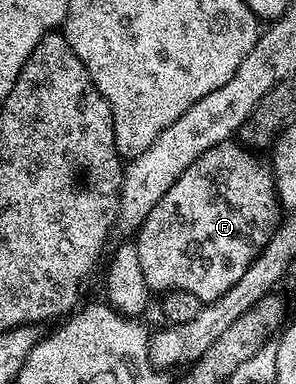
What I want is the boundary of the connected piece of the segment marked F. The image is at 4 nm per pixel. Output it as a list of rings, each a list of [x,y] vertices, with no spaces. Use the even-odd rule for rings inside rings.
[[[229,140],[227,142],[219,142],[214,148],[202,152],[202,156],[198,156],[198,160],[194,160],[194,164],[190,164],[190,168],[186,168],[182,172],[182,176],[178,176],[178,180],[174,180],[170,192],[166,192],[166,196],[162,196],[162,200],[158,200],[158,204],[154,204],[150,216],[146,216],[146,220],[141,224],[134,238],[138,252],[138,261],[142,268],[142,276],[145,277],[145,284],[148,286],[149,291],[156,292],[156,290],[160,290],[159,292],[167,292],[170,290],[185,290],[194,296],[198,296],[201,303],[215,302],[216,299],[221,299],[223,294],[246,272],[248,266],[264,247],[270,232],[269,228],[267,230],[267,226],[271,222],[272,217],[275,216],[276,210],[278,211],[273,169],[265,159],[263,162],[260,158],[263,157],[257,156],[251,149],[241,145],[239,141]]]

